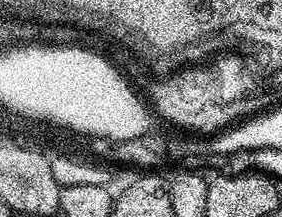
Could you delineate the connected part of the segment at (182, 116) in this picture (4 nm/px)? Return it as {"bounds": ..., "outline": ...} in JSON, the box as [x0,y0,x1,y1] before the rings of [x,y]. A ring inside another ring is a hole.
{"bounds":[148,53,252,132],"outline":[[[222,53],[209,65],[184,67],[154,81],[150,87],[150,97],[148,96],[153,114],[157,118],[159,115],[164,122],[171,123],[174,129],[180,129],[184,123],[210,123],[210,127],[221,132],[218,123],[222,123],[222,111],[218,111],[219,107],[234,103],[238,91],[242,91],[242,87],[246,87],[246,82],[252,78],[251,72],[246,71],[245,61],[238,55],[241,54]]]}

